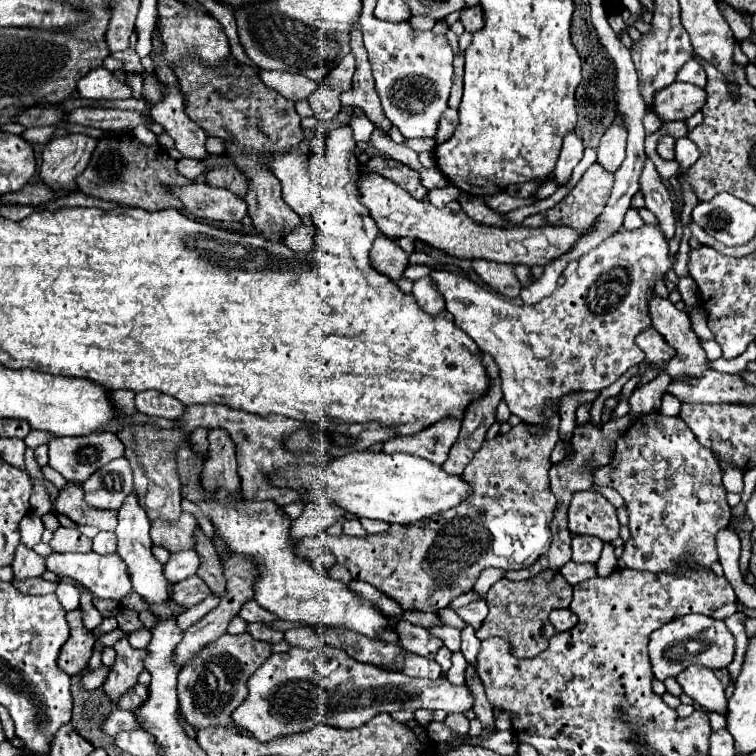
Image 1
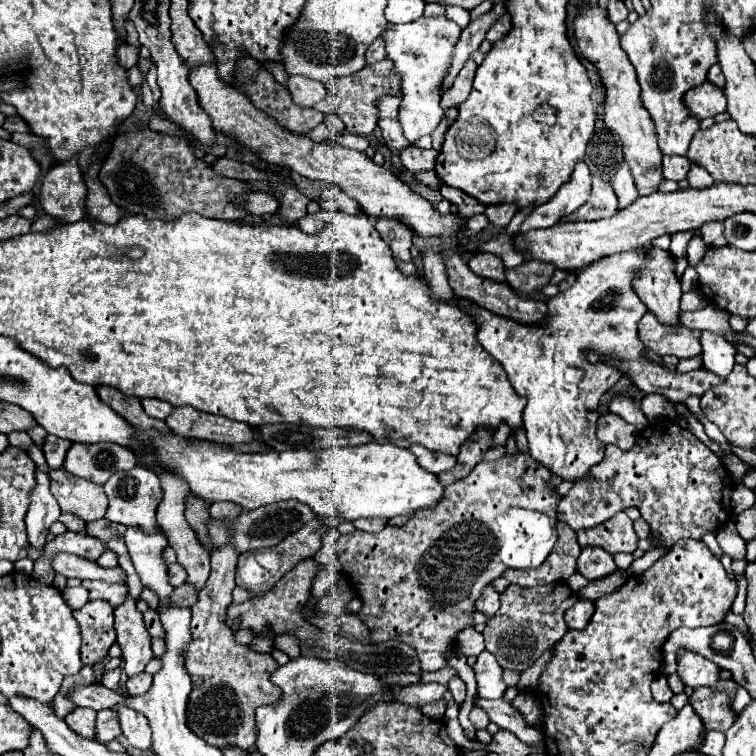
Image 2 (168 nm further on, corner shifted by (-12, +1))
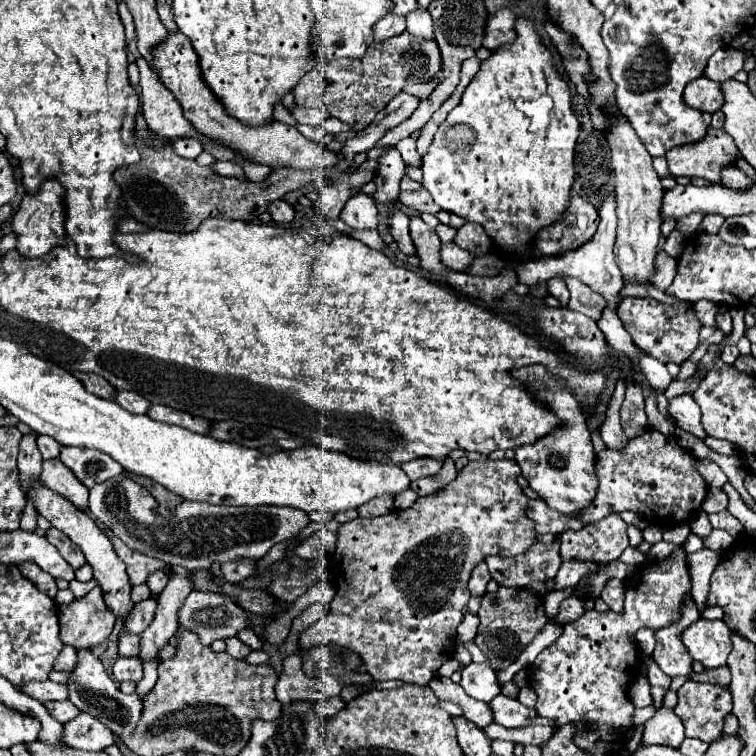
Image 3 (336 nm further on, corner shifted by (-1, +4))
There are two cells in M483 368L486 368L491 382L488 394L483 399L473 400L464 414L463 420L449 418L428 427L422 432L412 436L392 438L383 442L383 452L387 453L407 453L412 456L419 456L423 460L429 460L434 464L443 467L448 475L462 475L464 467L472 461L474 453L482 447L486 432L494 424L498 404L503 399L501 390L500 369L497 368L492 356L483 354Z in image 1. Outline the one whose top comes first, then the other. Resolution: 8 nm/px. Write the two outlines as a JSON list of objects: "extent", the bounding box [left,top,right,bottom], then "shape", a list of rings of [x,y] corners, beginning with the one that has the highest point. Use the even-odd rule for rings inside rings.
[{"extent":[441,354,503,475],"shape":[[[483,354],[482,363],[483,368],[486,368],[489,380],[491,382],[488,394],[483,397],[483,399],[473,400],[468,409],[464,414],[463,420],[461,421],[460,432],[458,434],[458,439],[454,445],[449,450],[449,455],[447,460],[443,462],[441,467],[443,467],[444,472],[448,475],[462,475],[464,467],[472,461],[474,453],[482,447],[484,442],[486,432],[490,429],[490,426],[494,424],[495,415],[498,404],[503,399],[503,392],[501,390],[501,380],[500,380],[500,369],[497,368],[492,356],[488,354]]]},{"extent":[383,418,461,465],"shape":[[[449,418],[428,427],[412,436],[392,438],[383,442],[383,452],[407,453],[442,465],[447,460],[450,448],[458,439],[461,420]]]}]

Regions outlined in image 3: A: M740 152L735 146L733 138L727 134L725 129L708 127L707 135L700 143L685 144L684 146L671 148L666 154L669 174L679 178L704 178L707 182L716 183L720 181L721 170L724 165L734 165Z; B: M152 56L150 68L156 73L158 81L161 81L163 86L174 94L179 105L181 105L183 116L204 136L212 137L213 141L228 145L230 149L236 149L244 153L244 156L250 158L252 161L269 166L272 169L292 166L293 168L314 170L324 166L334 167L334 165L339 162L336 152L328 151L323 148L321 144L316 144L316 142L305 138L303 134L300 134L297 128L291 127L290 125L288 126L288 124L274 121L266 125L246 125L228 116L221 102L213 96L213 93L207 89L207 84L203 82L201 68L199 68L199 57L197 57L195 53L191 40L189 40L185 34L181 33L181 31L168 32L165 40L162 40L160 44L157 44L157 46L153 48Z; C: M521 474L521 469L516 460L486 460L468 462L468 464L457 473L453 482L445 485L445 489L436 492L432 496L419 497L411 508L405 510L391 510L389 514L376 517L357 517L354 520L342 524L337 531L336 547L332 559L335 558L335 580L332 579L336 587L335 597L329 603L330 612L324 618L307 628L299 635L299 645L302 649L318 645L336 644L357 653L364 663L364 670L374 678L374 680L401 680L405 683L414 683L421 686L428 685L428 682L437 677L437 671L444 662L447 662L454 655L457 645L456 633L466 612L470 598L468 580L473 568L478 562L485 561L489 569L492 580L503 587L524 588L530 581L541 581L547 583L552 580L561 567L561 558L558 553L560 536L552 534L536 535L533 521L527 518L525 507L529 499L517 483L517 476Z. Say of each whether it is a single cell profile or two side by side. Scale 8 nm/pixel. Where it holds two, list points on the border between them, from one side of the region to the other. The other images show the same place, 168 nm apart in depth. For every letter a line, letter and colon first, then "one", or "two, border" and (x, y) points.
A: one
B: one
C: two, border (536, 535), (530, 546), (520, 554), (512, 556), (490, 554), (485, 560)

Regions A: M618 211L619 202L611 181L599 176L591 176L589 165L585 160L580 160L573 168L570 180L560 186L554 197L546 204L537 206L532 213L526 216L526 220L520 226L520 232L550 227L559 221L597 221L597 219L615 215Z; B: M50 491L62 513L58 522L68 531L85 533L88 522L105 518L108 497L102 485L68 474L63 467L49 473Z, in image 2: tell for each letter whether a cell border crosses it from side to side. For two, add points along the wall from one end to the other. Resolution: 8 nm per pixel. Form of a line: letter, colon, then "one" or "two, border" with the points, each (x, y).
A: two, border (591, 176), (590, 192), (587, 199), (570, 214), (564, 215), (559, 220)
B: two, border (62, 513), (71, 513), (81, 518), (86, 524)

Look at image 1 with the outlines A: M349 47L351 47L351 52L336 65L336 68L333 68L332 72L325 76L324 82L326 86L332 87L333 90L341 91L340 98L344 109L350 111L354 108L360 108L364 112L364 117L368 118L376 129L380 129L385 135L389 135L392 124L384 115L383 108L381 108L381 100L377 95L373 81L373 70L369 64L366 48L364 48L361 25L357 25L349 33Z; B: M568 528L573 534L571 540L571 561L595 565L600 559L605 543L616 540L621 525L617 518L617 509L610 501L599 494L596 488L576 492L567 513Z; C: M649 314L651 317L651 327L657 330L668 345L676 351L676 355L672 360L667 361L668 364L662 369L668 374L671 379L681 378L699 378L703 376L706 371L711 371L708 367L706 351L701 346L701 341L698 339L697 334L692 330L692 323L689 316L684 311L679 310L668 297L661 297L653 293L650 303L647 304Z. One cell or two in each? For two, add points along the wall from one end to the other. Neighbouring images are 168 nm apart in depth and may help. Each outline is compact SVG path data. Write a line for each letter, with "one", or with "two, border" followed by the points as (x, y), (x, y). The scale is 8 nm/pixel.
A: two, border (351, 50), (356, 62), (355, 69), (350, 86), (341, 93)
B: two, border (573, 535), (593, 535), (604, 543)
C: one

